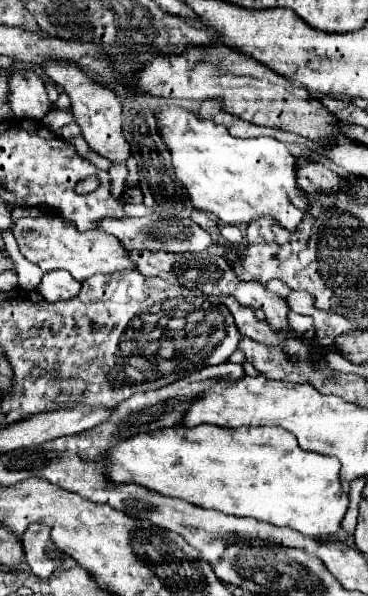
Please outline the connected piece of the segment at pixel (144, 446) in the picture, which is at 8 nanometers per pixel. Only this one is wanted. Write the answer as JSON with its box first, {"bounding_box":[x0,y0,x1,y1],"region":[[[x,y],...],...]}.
{"bounding_box":[108,425,348,539],"region":[[[198,425],[192,429],[170,427],[138,433],[112,449],[108,479],[116,485],[136,483],[166,497],[184,499],[196,507],[216,509],[226,515],[252,517],[276,527],[292,527],[316,539],[332,537],[348,509],[348,495],[340,487],[340,461],[300,449],[296,437],[280,427],[216,429],[216,425]]]}

